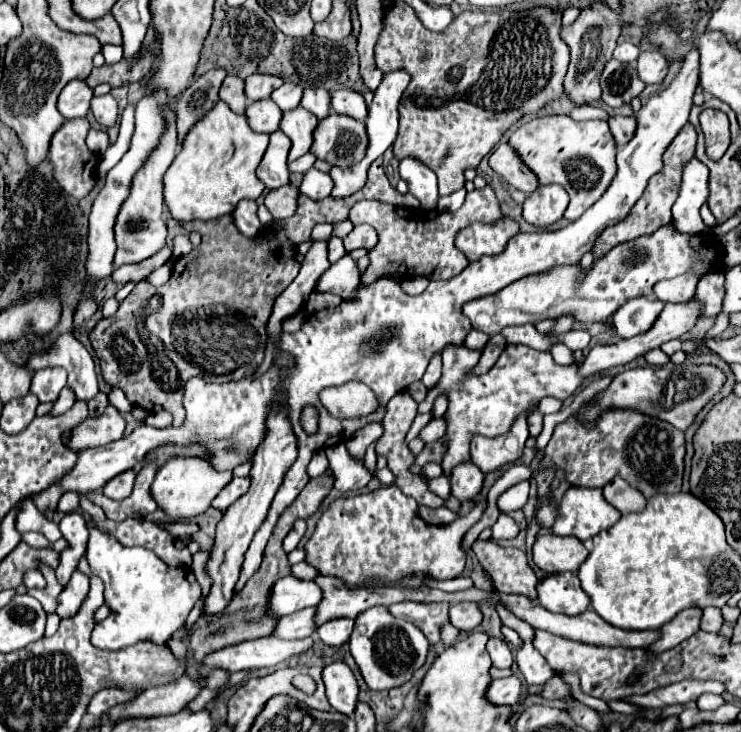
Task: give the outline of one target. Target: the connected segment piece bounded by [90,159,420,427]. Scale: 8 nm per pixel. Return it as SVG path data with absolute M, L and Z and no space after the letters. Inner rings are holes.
M378 159L370 165L368 181L360 191L342 199L330 195L322 201L312 201L310 197L300 195L296 213L288 219L274 219L270 223L270 229L266 229L258 237L244 237L234 227L230 215L210 221L182 221L182 227L198 227L202 235L200 247L188 255L182 255L174 263L172 277L162 287L152 287L148 281L138 281L134 291L122 301L118 313L110 319L98 321L98 325L90 333L106 383L110 387L118 385L132 405L142 407L148 413L156 411L156 407L170 411L174 415L174 427L182 427L186 419L186 411L182 405L184 385L190 377L204 377L208 381L222 383L252 377L264 359L266 323L272 313L274 299L294 281L300 271L300 263L296 261L296 247L302 241L310 239L314 225L338 223L348 219L348 211L352 209L352 205L362 199L376 199L408 209L420 207L416 197L412 197L410 193L402 195L388 183L382 169L382 159Z

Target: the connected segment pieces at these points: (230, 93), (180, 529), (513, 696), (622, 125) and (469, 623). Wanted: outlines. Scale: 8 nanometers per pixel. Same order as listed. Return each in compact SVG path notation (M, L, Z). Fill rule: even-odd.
M228 75L220 87L220 99L228 103L234 113L244 113L246 109L246 95L244 95L244 79L236 75Z
M175 522L170 524L160 524L164 527L170 534L181 537L183 535L193 535L195 532L199 531L200 527L198 524L187 524L182 522Z
M510 675L504 679L494 679L488 689L488 701L498 705L516 705L522 695L522 681L518 675Z
M612 117L610 121L610 127L612 127L612 135L614 135L614 141L618 147L624 147L636 133L636 119L634 117Z
M466 601L450 607L450 623L460 631L472 631L482 623L482 611L478 603Z

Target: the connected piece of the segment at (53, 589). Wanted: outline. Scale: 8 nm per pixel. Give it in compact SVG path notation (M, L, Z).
M42 567L40 571L42 571L42 575L44 575L44 579L46 579L46 587L44 587L44 589L30 589L28 593L30 593L34 599L42 601L44 611L50 615L50 613L54 613L54 611L56 611L56 605L58 605L58 601L56 601L56 599L58 599L58 595L60 595L62 587L58 587L58 581L56 581L56 577L54 577L54 571L52 571L52 569Z

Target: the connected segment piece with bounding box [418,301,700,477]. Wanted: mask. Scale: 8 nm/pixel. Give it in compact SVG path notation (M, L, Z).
M692 301L666 303L660 317L646 333L630 337L630 339L622 339L612 345L596 345L584 357L584 361L578 361L574 365L558 365L546 351L534 351L526 345L508 343L502 355L498 357L496 365L486 375L472 373L472 369L476 367L480 359L478 351L472 351L464 345L446 345L446 349L442 351L442 377L432 389L428 389L426 399L418 405L418 407L432 407L436 397L440 395L448 397L448 409L444 413L444 419L446 419L444 437L448 443L446 443L446 451L440 463L444 475L450 477L456 465L470 461L470 441L474 435L498 437L498 435L508 433L520 415L534 413L540 399L544 397L554 397L562 401L568 399L574 391L580 389L584 379L588 379L590 375L602 373L616 365L626 365L670 339L682 337L696 323L698 317L700 317L700 307Z

